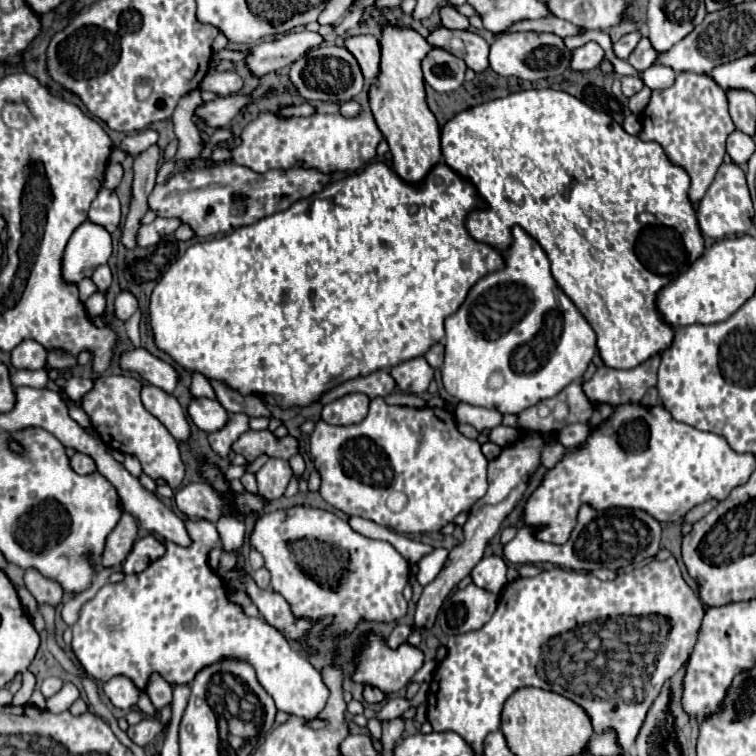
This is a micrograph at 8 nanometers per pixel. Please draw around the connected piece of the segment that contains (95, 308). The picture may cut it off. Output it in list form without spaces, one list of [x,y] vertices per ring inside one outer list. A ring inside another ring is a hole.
[[[99,293],[91,295],[89,301],[85,303],[85,307],[87,307],[87,313],[89,313],[91,319],[103,315],[103,311],[105,311],[105,295],[99,295]]]

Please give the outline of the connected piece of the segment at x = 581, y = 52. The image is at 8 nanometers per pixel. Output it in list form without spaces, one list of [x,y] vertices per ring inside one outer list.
[[[589,41],[587,45],[573,49],[573,63],[571,69],[575,71],[591,71],[597,67],[604,57],[604,51],[595,41]]]

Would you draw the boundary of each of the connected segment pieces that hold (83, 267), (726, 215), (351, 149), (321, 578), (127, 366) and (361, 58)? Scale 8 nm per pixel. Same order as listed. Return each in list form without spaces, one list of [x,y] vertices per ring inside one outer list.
[[[91,221],[81,223],[63,251],[61,265],[63,281],[69,285],[79,285],[81,279],[91,277],[91,273],[101,263],[107,263],[109,257],[111,257],[111,235]]]
[[[723,163],[719,167],[713,183],[709,185],[705,197],[701,199],[697,207],[697,221],[699,221],[701,233],[711,239],[723,239],[731,235],[739,237],[749,231],[749,227],[753,225],[753,203],[751,203],[751,195],[747,189],[745,173],[741,171],[739,165]]]
[[[361,109],[355,117],[343,117],[341,113],[279,117],[277,113],[261,111],[239,137],[241,145],[233,149],[213,149],[209,157],[213,165],[235,163],[249,167],[255,173],[267,173],[269,169],[291,169],[301,161],[305,169],[317,169],[321,173],[353,173],[377,155],[377,145],[383,141],[383,133],[375,125],[369,109]]]
[[[297,505],[261,513],[251,543],[265,559],[273,591],[285,597],[297,619],[319,621],[331,617],[331,623],[321,631],[321,639],[333,637],[335,651],[359,621],[391,623],[407,613],[407,601],[403,599],[403,587],[409,581],[407,559],[389,541],[363,537],[329,511]]]
[[[143,347],[123,351],[119,355],[119,367],[123,371],[139,373],[149,385],[155,385],[155,387],[163,389],[165,393],[173,393],[173,389],[177,385],[177,371],[169,363],[157,359]]]
[[[357,35],[357,37],[347,39],[345,47],[349,47],[349,51],[353,51],[357,61],[361,63],[365,81],[375,83],[379,77],[379,61],[381,61],[379,39],[373,35]]]

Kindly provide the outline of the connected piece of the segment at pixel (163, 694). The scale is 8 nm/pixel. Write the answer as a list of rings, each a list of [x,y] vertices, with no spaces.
[[[153,675],[145,693],[149,695],[149,699],[157,707],[157,711],[161,711],[163,707],[171,705],[171,691],[173,691],[173,687],[169,687],[169,683],[165,683],[165,679],[161,679],[161,675]]]

